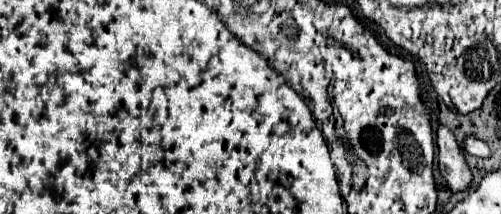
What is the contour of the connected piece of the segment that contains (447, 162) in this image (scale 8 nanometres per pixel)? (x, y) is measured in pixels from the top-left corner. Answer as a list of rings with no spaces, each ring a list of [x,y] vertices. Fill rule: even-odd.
[[[438,128],[438,168],[446,178],[452,192],[468,190],[472,184],[472,172],[464,158],[462,146],[456,142],[456,136],[446,128]]]

